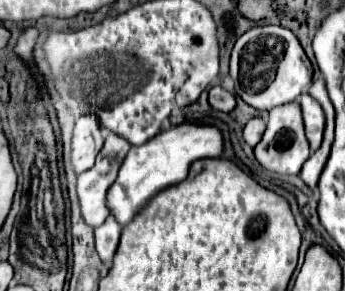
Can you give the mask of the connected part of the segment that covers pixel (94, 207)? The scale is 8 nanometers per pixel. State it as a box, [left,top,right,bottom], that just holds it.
[77,134,131,228]

